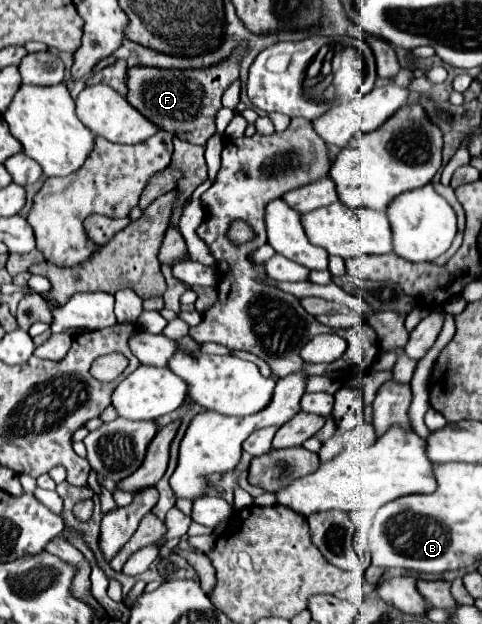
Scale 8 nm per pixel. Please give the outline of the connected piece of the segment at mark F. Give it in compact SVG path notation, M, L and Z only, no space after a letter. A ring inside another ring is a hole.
M238 46L234 54L202 70L156 70L148 66L134 66L128 70L126 100L152 124L158 124L166 132L174 132L190 144L204 146L206 140L216 132L214 116L222 108L220 98L224 90L238 80L244 52L246 46Z

